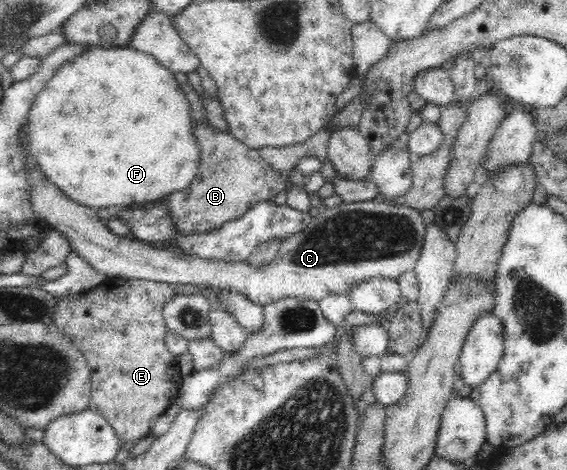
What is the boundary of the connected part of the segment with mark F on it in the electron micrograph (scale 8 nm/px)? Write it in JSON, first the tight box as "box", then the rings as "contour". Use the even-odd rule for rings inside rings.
{"box":[26,47,199,211],"contour":[[[129,47],[88,48],[85,52],[67,60],[57,69],[49,83],[35,96],[26,116],[26,144],[33,163],[42,172],[44,178],[54,184],[69,200],[97,211],[107,206],[127,206],[133,203],[148,203],[162,199],[164,196],[182,191],[193,178],[199,164],[199,149],[193,136],[193,121],[189,116],[189,104],[174,73],[163,67],[152,56]]]}

